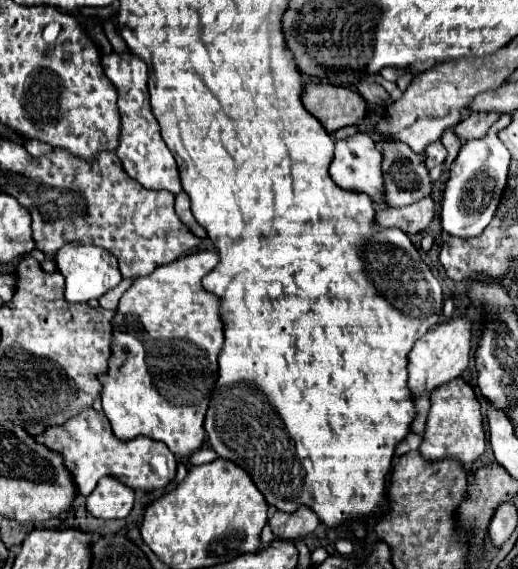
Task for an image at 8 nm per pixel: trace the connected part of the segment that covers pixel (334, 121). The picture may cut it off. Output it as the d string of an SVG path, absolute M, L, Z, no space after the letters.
M305 85L301 103L315 119L319 119L329 135L341 127L355 125L367 111L367 101L359 93L335 85Z

